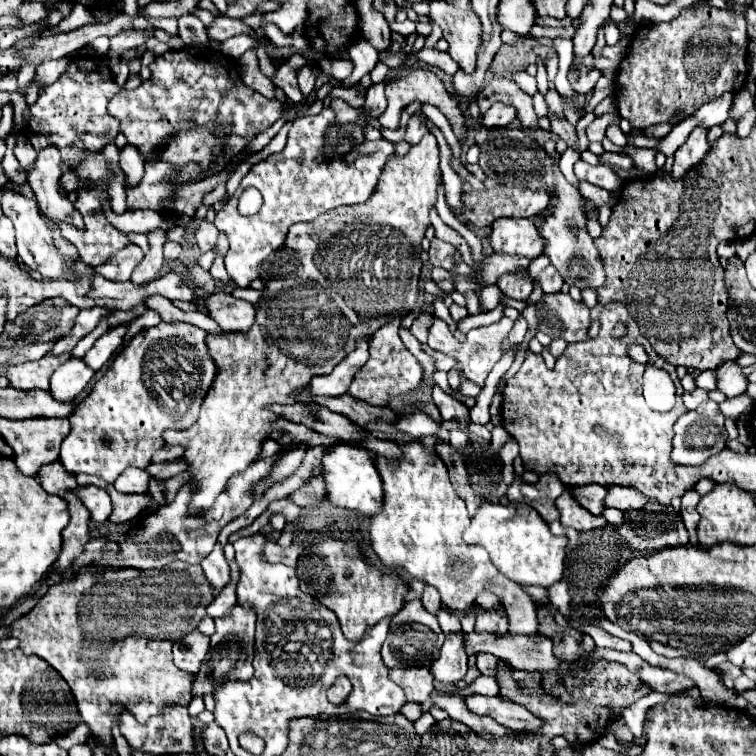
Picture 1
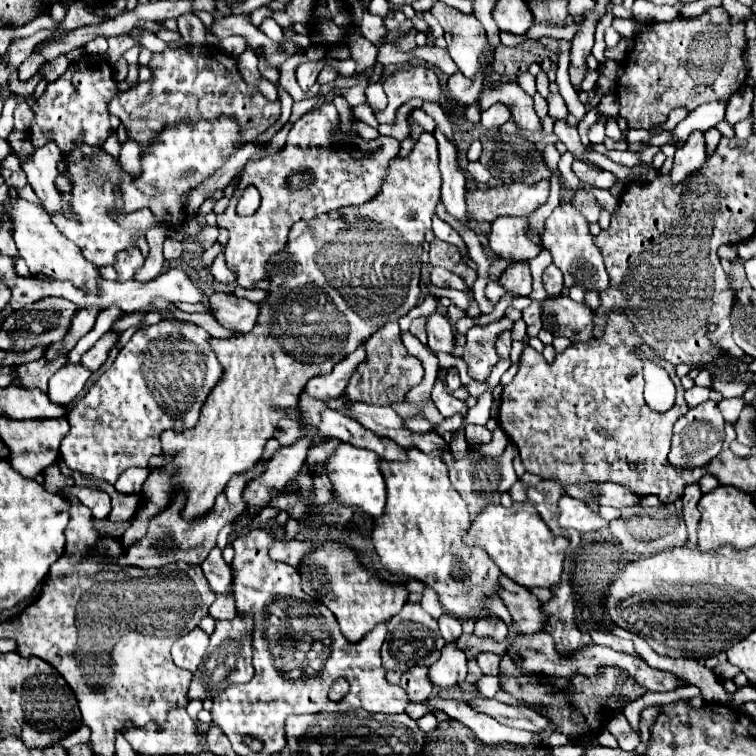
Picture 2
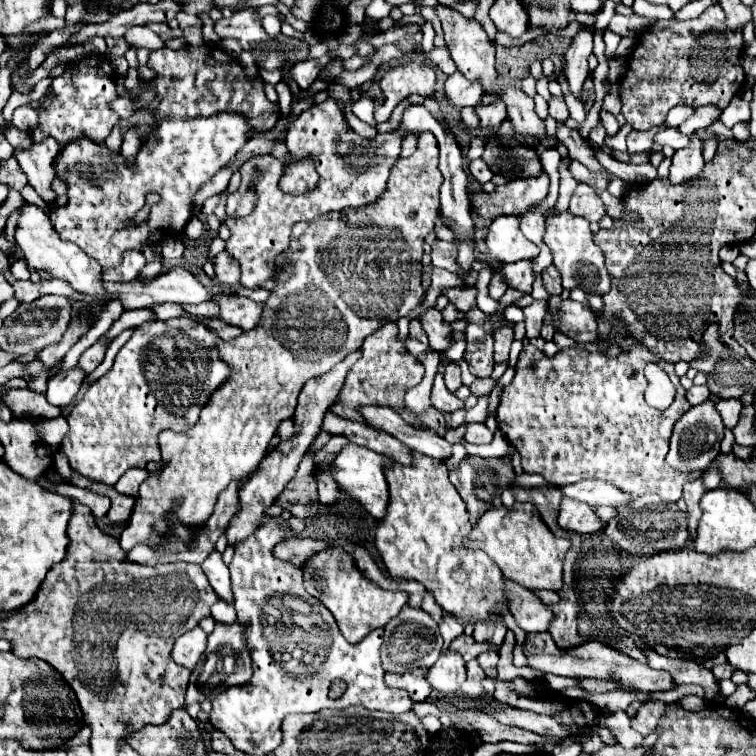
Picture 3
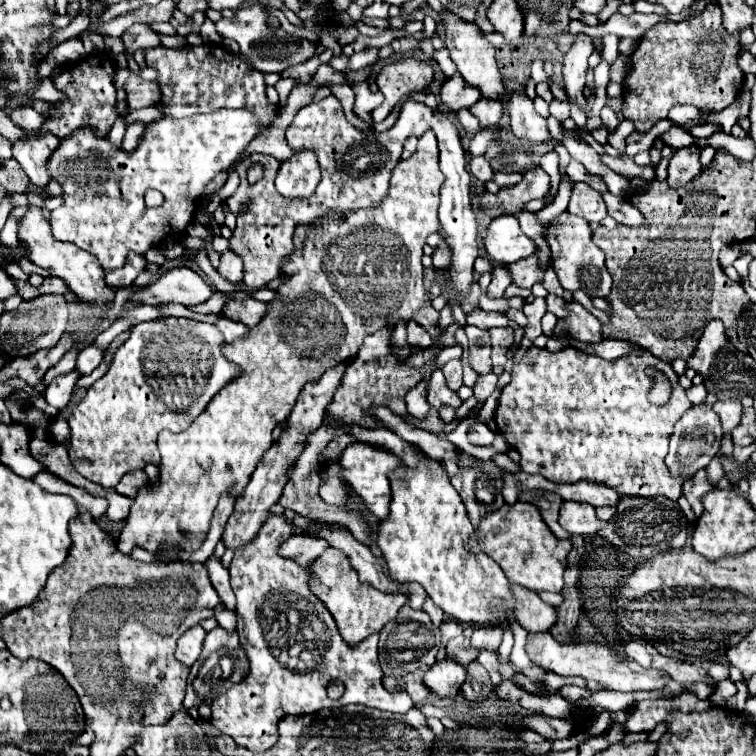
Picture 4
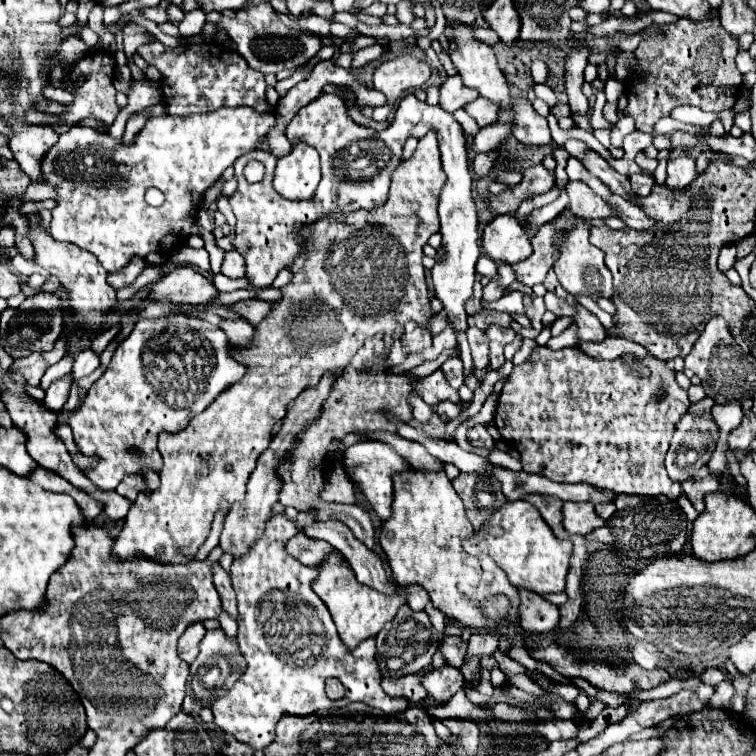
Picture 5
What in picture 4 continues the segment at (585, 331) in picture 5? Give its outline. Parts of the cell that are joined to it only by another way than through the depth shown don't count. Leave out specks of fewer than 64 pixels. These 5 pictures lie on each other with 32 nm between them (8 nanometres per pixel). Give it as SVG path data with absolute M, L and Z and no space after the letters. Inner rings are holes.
M566 302L568 314L566 314L566 322L564 322L564 332L578 340L578 342L590 342L596 344L602 340L600 334L600 322L596 316L592 316L582 304L578 302Z

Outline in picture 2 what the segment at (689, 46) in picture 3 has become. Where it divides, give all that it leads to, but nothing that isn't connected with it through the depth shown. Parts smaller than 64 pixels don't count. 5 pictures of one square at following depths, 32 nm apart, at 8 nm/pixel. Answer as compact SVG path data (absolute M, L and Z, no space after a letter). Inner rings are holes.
M708 8L696 18L676 18L672 22L656 22L644 26L636 36L630 54L622 62L622 74L616 80L616 96L620 102L620 116L628 120L630 128L650 130L658 124L666 122L670 110L684 106L692 110L692 106L700 106L706 102L716 102L732 96L746 82L746 64L744 64L746 36L744 22L732 24L728 12L724 8ZM676 56L690 56L698 60L692 66L678 66Z

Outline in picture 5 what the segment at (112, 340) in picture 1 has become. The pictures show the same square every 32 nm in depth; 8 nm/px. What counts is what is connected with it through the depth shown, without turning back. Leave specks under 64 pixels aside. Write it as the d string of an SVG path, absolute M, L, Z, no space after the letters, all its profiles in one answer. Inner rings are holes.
M88 348L88 350L84 350L84 352L80 352L80 354L76 356L72 374L76 376L76 380L80 380L82 376L92 374L98 366L100 366L100 356L98 356L92 348Z

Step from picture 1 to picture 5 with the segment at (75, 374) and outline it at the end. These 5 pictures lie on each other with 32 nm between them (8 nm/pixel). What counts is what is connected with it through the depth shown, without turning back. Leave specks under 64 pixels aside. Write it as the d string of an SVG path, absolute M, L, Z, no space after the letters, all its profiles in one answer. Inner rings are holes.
M66 374L58 380L54 380L50 384L50 388L46 390L46 398L44 398L44 404L54 410L54 412L60 412L68 400L68 394L70 394L70 386L74 384L74 378L72 374Z

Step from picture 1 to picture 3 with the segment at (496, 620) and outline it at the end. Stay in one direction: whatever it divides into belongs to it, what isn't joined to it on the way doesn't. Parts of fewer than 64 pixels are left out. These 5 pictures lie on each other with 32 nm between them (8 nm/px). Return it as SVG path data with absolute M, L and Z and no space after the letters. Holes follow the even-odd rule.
M484 620L484 622L476 622L474 638L476 638L476 642L502 644L502 640L506 636L506 630L508 628L502 624L502 620Z

